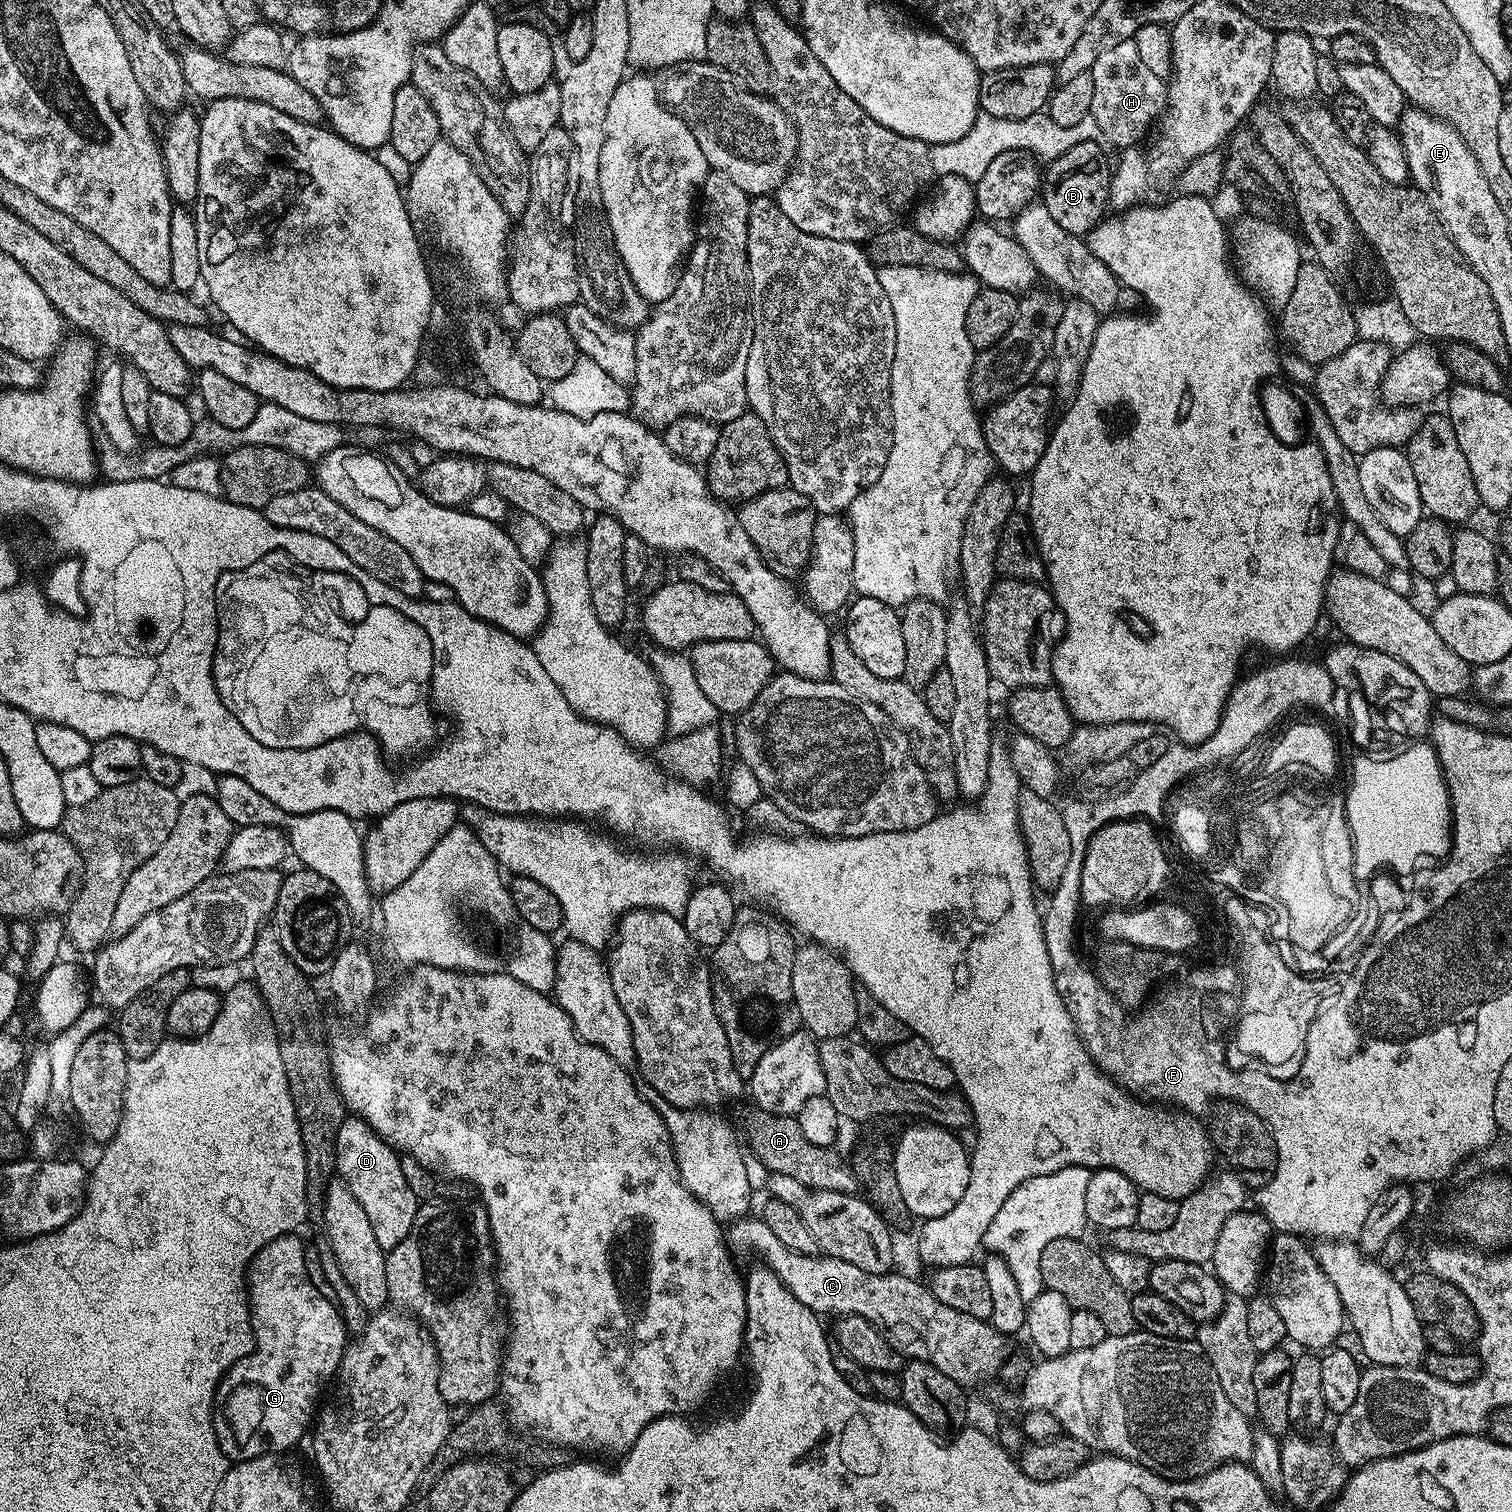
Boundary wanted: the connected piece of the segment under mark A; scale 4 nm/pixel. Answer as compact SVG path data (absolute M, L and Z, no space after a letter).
M757 1111L756 1116L748 1120L748 1144L752 1152L768 1167L769 1173L777 1172L794 1178L798 1186L805 1184L808 1190L830 1190L831 1192L857 1191L856 1175L852 1173L852 1165L835 1152L835 1147L815 1145L804 1134L795 1115L772 1116L770 1113Z

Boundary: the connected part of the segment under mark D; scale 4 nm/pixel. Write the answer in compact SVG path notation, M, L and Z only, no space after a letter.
M345 1115L336 1139L335 1171L339 1179L358 1198L358 1206L366 1210L374 1238L384 1253L391 1252L414 1226L418 1201L414 1190L406 1186L406 1174L402 1174L400 1156L382 1137L360 1116Z

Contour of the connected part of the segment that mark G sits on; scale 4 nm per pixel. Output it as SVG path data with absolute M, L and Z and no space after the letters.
M289 1234L271 1240L264 1247L262 1258L255 1261L254 1271L250 1276L250 1304L252 1329L256 1331L256 1347L251 1356L242 1358L224 1373L216 1388L212 1423L216 1426L220 1449L232 1462L247 1462L267 1452L281 1454L287 1448L294 1447L303 1438L304 1431L306 1436L318 1408L316 1399L320 1396L320 1387L335 1377L350 1340L350 1332L340 1309L314 1279L310 1271L310 1260L306 1255L306 1244L298 1237L299 1235Z

